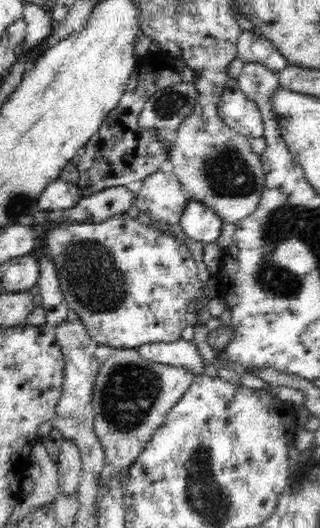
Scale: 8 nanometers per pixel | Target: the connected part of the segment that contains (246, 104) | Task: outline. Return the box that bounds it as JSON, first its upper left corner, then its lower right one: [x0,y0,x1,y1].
[218,78,263,138]

